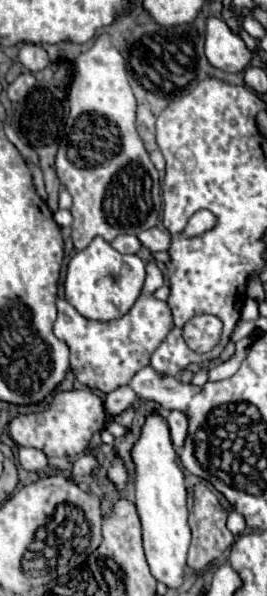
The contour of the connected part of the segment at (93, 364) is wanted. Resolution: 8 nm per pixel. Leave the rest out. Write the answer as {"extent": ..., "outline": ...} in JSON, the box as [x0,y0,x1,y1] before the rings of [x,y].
{"extent":[53,262,173,394],"outline":[[[149,262],[141,296],[123,318],[113,322],[87,320],[65,298],[57,300],[59,316],[53,326],[53,332],[57,338],[65,340],[65,344],[69,346],[71,370],[81,384],[107,394],[119,386],[125,386],[137,370],[149,364],[153,350],[163,342],[167,332],[173,328],[171,310],[167,302],[153,298],[153,290],[157,290],[161,284],[163,284],[161,270],[157,268],[155,262]]]}

